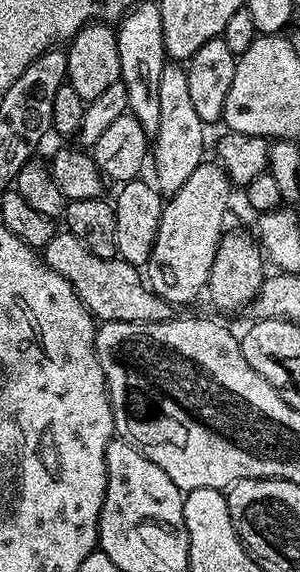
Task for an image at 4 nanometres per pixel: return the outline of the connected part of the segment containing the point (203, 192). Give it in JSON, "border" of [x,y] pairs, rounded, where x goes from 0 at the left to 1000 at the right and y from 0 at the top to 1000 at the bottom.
{"border":[[[680,281],[640,301],[640,309],[550,350],[520,421],[500,453],[480,469],[480,486],[503,509],[570,533],[627,530],[687,509],[693,477],[720,451],[727,425],[740,420],[753,367],[767,362],[767,311],[723,283]]]}

